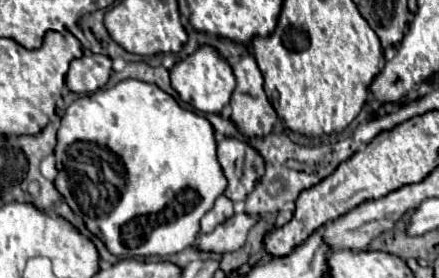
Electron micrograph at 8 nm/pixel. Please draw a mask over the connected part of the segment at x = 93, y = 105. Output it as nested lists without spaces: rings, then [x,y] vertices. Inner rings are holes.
[[[125,79],[115,87],[79,97],[69,105],[57,131],[57,177],[53,185],[73,213],[85,221],[85,227],[105,243],[111,255],[163,257],[195,243],[201,217],[227,187],[215,149],[213,127],[203,115],[183,109],[153,83]]]

